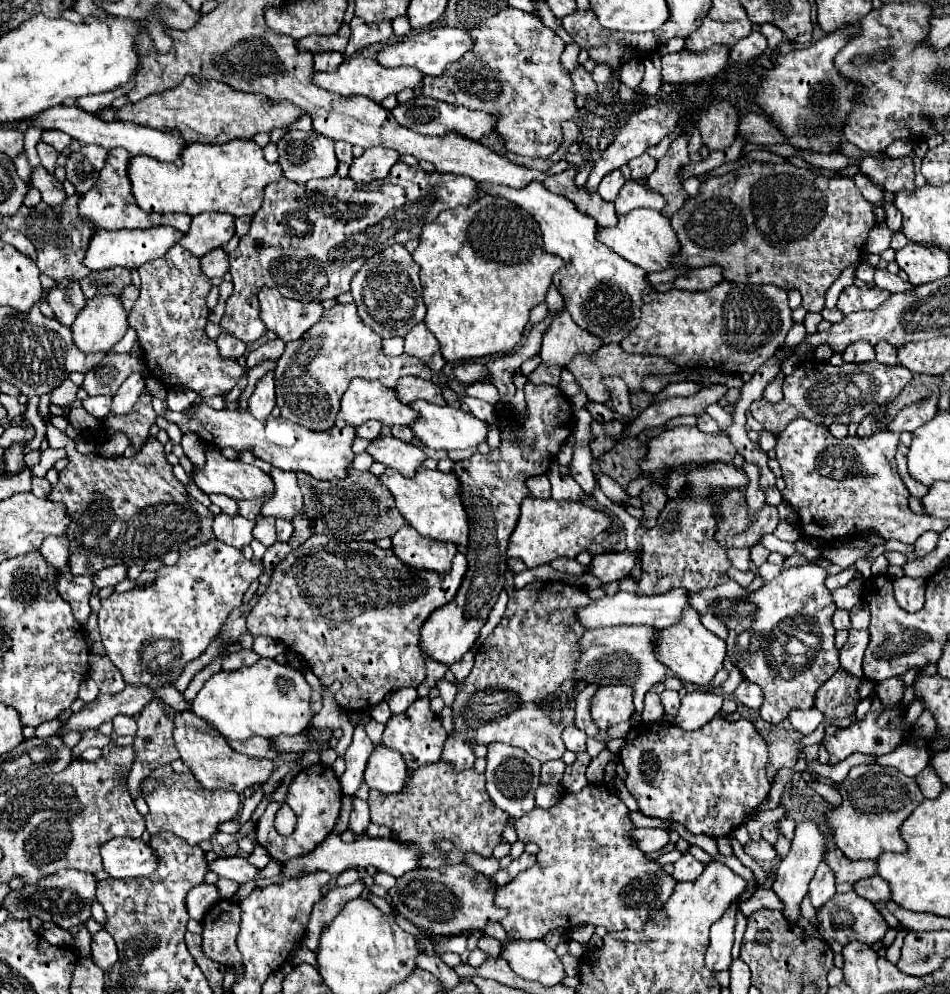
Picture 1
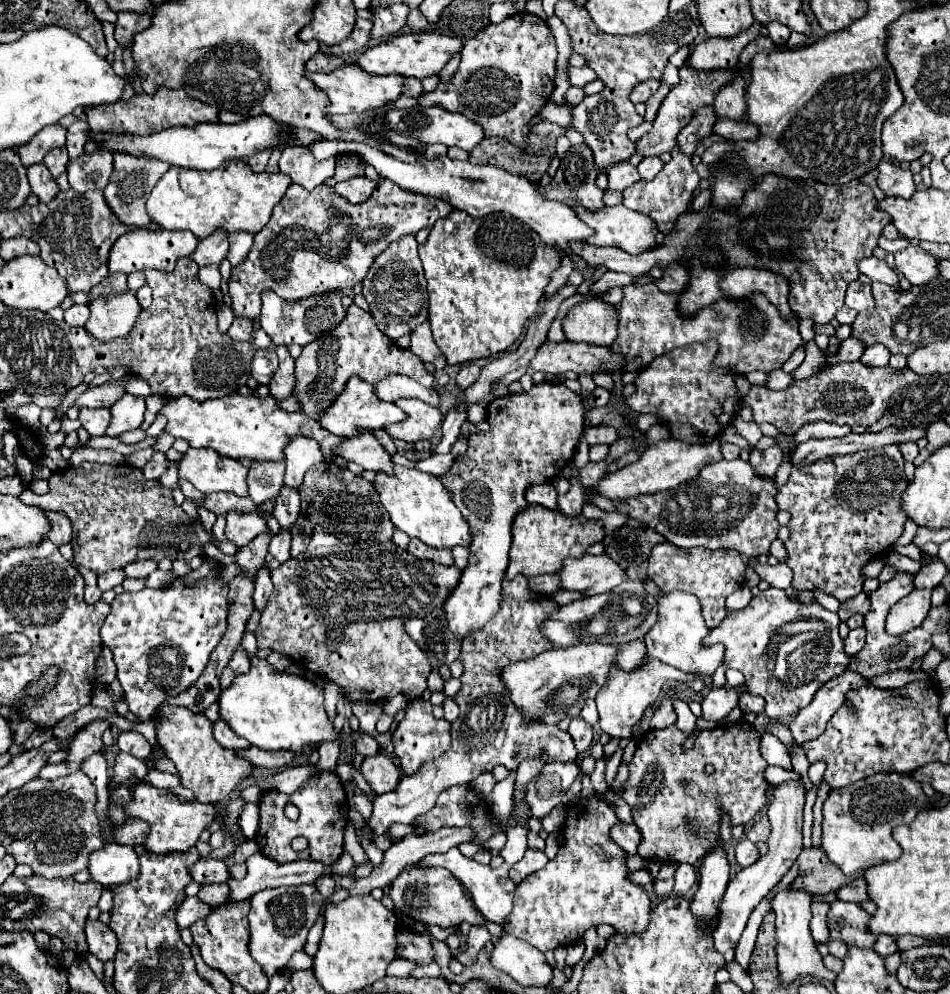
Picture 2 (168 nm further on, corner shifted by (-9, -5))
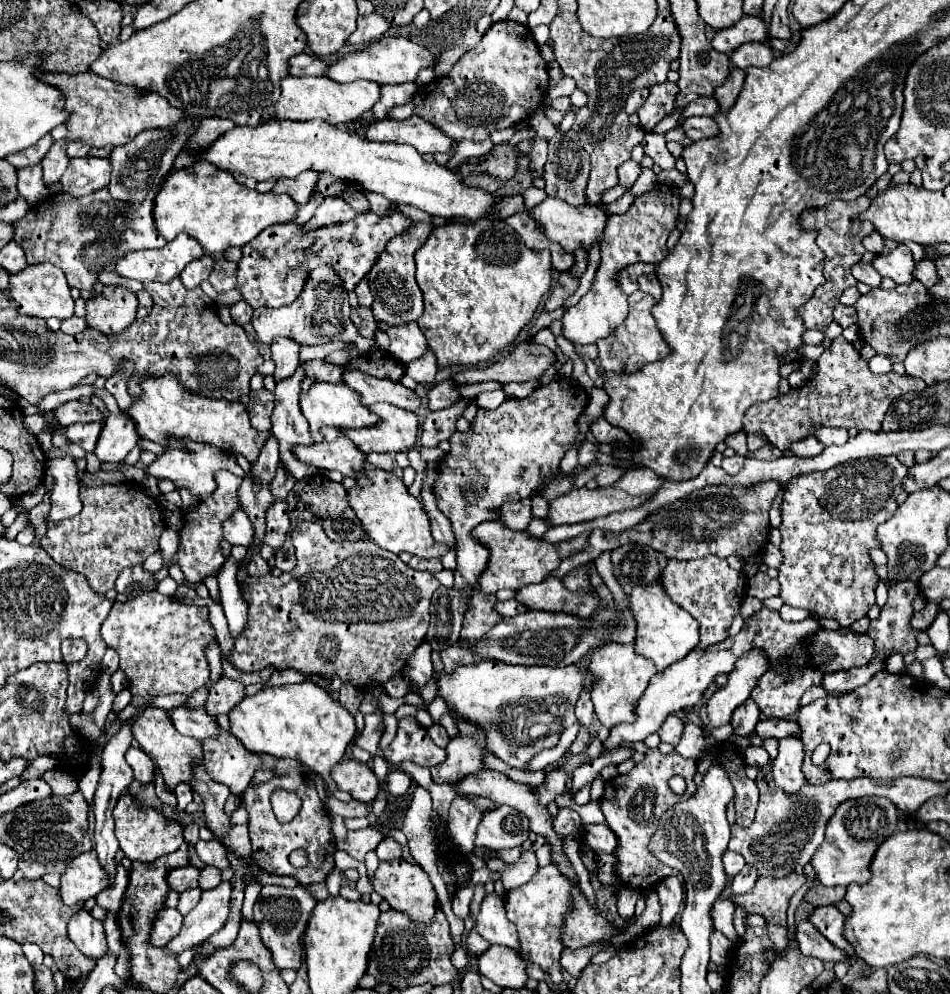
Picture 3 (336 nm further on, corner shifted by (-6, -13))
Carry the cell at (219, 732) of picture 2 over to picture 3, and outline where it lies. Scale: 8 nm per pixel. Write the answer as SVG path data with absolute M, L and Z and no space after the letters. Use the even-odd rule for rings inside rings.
M173 707L169 715L171 715L171 721L175 723L175 729L181 735L187 735L187 737L193 737L199 741L219 735L217 721L213 717L209 717L205 713L205 709L197 707L195 711L191 711L189 707Z

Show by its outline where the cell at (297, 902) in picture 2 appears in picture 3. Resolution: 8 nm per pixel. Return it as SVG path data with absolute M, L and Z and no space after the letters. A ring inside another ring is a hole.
M265 885L259 891L259 897L255 901L255 923L259 927L263 943L273 953L273 961L279 969L299 969L303 959L303 931L307 927L307 919L317 905L315 897L305 887L281 887L281 885Z

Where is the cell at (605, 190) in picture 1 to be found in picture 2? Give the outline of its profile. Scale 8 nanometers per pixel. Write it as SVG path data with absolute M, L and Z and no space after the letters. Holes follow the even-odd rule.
M628 161L618 163L608 169L608 191L624 191L638 179L640 179L640 175L638 175L636 167L632 167Z

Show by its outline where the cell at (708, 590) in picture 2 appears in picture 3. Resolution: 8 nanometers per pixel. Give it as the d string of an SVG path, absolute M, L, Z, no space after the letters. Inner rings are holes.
M711 555L691 559L691 561L669 559L667 567L661 573L661 583L667 591L667 595L697 619L697 623L701 627L701 631L699 631L701 645L699 647L709 647L709 645L715 645L715 643L727 639L727 631L739 613L739 605L741 605L743 593L745 593L743 571L735 571L729 567L729 563L725 559L711 557Z

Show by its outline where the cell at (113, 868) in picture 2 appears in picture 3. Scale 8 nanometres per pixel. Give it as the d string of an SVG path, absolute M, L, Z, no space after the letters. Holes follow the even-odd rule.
M87 851L75 857L61 875L59 895L63 903L73 907L77 903L85 903L89 897L97 897L105 887L107 875L95 857L95 851Z

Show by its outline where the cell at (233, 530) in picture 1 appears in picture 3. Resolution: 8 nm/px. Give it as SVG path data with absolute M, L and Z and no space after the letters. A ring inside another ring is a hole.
M243 509L223 521L223 539L231 545L249 545L253 541L253 533L251 521Z

